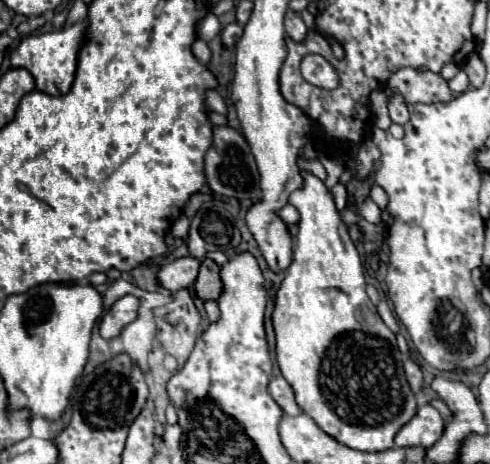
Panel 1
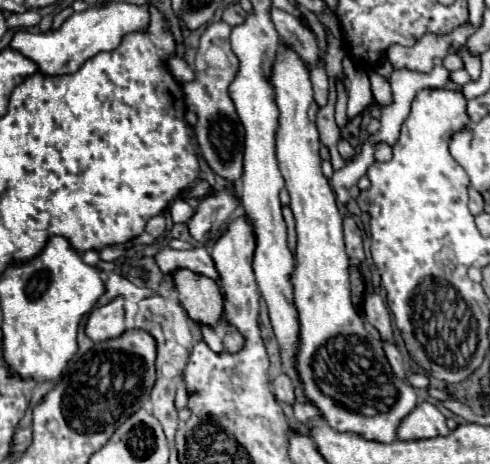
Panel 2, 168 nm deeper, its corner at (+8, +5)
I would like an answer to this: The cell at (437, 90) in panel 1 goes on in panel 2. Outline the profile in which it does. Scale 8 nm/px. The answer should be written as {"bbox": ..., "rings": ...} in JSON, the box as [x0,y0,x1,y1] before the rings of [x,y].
{"bbox":[386,24,474,74],"rings":[[[464,24],[448,36],[426,34],[410,48],[394,44],[394,46],[388,48],[386,56],[396,70],[406,68],[406,70],[414,70],[414,72],[420,72],[420,74],[428,74],[428,72],[432,72],[432,58],[434,56],[444,56],[448,50],[460,48],[462,44],[466,44],[466,40],[472,34],[474,34],[472,26]]]}

